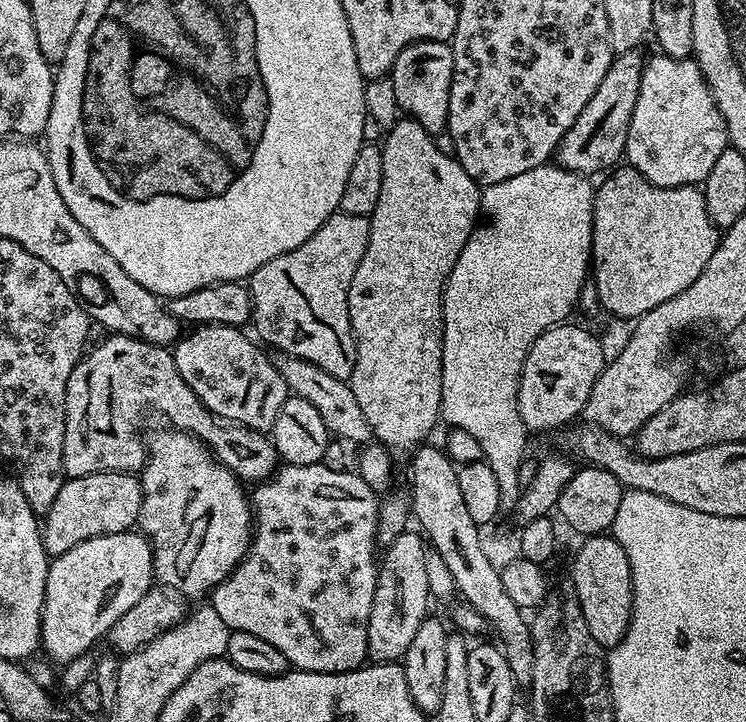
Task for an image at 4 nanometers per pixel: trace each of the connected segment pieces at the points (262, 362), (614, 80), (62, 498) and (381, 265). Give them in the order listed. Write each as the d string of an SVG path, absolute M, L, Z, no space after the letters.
M225 324L193 327L185 331L174 345L176 365L186 386L198 394L200 401L215 416L253 430L268 430L290 393L273 357L268 357L269 353L249 336L244 330Z
M639 51L621 52L613 59L610 70L606 70L606 78L602 78L602 86L594 90L594 98L586 102L586 110L578 114L578 122L566 130L562 142L556 147L554 160L561 168L591 177L592 172L604 174L621 163L646 63L645 57L640 55Z
M103 472L86 474L82 478L65 479L54 506L42 516L44 548L49 557L55 558L74 550L78 542L106 534L133 531L140 523L142 486L130 472Z
M400 118L392 128L387 129L385 140L382 140L382 194L378 194L378 206L374 206L368 221L370 226L370 242L366 246L366 254L362 254L362 262L358 262L358 270L354 270L354 282L350 282L350 326L356 339L356 361L350 377L354 390L354 399L358 402L358 410L366 418L373 437L386 445L393 453L411 453L429 439L436 424L441 423L440 403L442 402L442 346L444 345L444 287L448 285L450 270L454 270L454 262L458 262L458 254L462 254L462 246L476 229L480 215L481 185L477 184L466 170L456 161L455 155L443 152L436 145L437 137L426 131L417 120Z

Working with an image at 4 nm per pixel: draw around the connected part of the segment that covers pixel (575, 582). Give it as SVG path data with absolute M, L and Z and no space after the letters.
M615 535L589 536L583 543L572 560L570 582L578 594L578 602L582 606L582 618L586 618L590 634L594 634L594 638L603 648L611 650L615 644L622 642L628 623L632 620L630 562L626 558L626 550L622 550Z

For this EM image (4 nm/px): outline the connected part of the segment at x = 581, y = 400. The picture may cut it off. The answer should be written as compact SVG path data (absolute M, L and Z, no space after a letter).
M573 322L556 324L530 346L518 386L516 409L529 433L552 432L579 417L606 365L604 348L592 332Z

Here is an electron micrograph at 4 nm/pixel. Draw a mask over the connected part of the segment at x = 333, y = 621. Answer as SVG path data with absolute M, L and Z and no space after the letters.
M324 463L310 466L294 466L284 464L271 477L257 483L251 489L250 503L254 513L254 531L252 543L248 552L235 569L210 593L210 605L218 612L223 622L226 622L231 631L255 634L266 642L271 642L288 660L293 669L302 672L317 672L318 674L338 674L339 672L353 672L369 659L368 654L368 627L370 626L370 606L374 606L374 590L376 589L376 573L378 571L378 514L380 500L370 486L355 471L339 472L330 470Z

